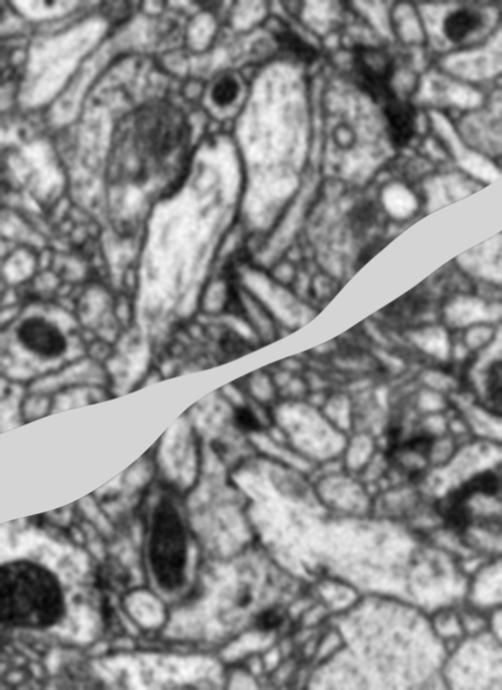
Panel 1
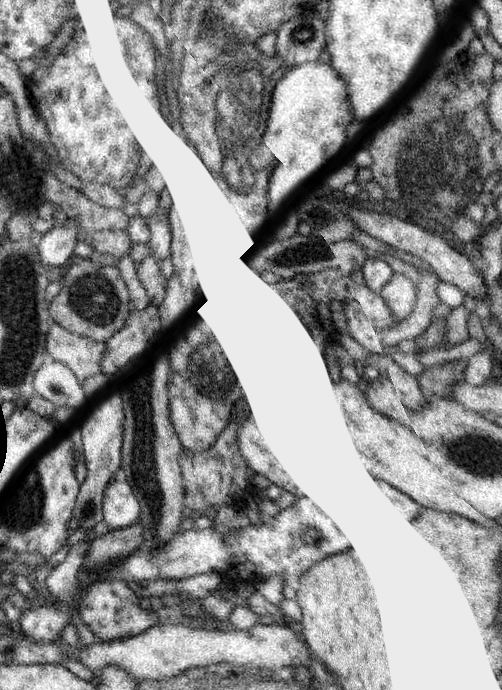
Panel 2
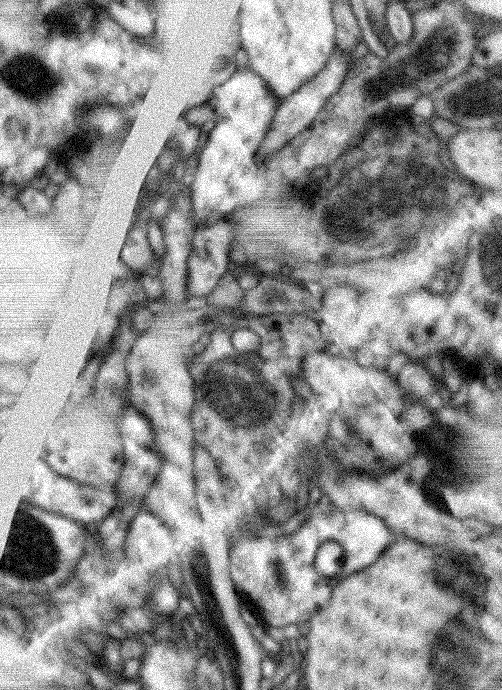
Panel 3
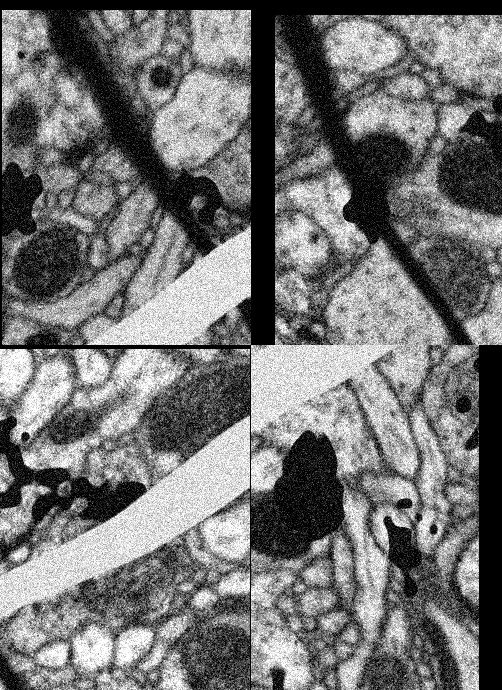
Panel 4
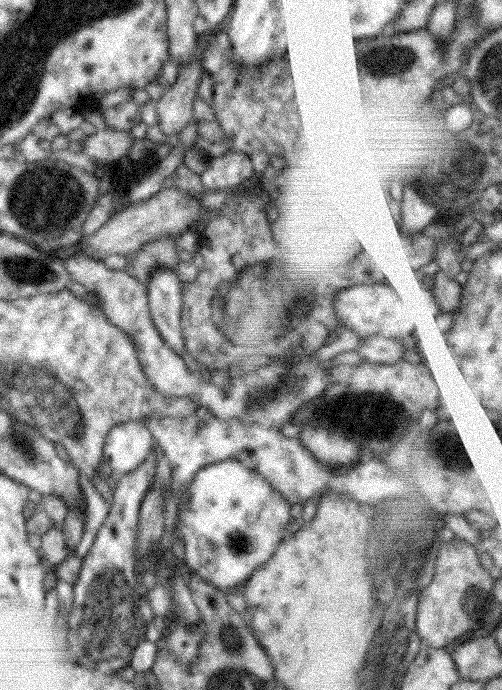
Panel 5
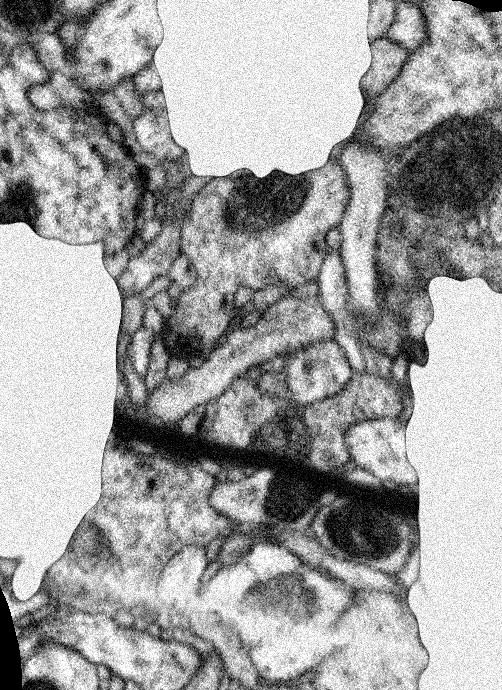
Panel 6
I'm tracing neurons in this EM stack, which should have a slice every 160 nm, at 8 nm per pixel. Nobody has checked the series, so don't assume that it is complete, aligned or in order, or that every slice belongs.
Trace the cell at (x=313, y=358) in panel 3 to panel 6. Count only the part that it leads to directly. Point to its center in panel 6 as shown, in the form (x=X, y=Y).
(x=396, y=453)

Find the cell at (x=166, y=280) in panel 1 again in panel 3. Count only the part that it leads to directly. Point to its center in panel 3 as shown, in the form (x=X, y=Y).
(x=237, y=166)

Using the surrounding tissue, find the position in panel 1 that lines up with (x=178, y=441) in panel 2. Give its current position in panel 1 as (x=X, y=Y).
(x=211, y=550)

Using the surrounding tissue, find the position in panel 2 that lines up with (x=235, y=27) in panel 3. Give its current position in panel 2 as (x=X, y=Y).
(x=318, y=5)

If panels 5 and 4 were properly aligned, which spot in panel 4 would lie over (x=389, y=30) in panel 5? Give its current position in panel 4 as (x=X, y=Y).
(x=35, y=417)

